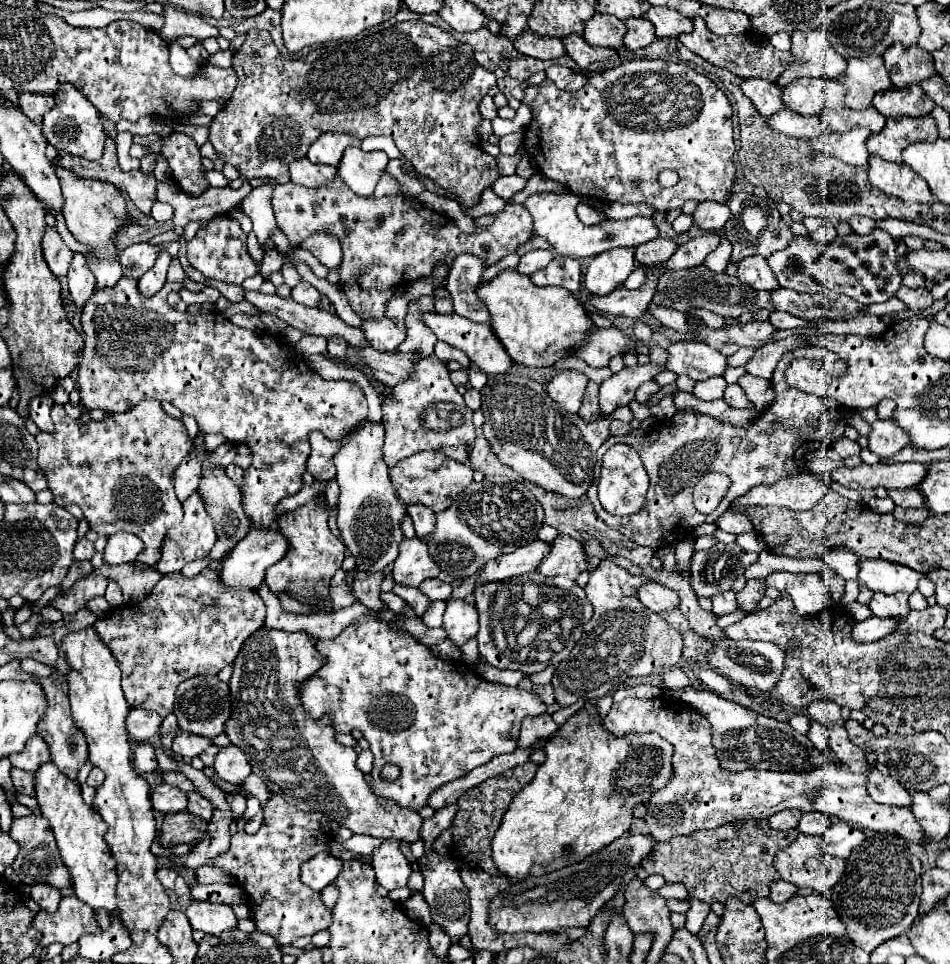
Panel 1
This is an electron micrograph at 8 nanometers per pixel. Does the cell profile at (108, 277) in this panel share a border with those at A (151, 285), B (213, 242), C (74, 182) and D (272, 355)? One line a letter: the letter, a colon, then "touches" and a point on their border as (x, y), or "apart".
A: apart
B: apart
C: touches (102, 261)
D: touches (109, 286)

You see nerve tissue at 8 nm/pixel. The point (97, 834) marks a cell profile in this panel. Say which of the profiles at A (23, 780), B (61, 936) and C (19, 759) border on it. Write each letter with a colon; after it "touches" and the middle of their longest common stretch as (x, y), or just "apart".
A: touches (32, 784)
B: touches (82, 900)
C: touches (40, 764)

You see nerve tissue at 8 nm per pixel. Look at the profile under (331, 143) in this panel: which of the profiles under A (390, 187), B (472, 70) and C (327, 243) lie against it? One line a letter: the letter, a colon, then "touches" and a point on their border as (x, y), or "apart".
A: apart
B: touches (327, 133)
C: apart

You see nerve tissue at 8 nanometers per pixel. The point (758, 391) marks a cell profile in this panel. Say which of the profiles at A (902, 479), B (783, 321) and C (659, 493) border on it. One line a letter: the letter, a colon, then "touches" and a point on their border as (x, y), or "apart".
A: apart
B: apart
C: touches (775, 396)

